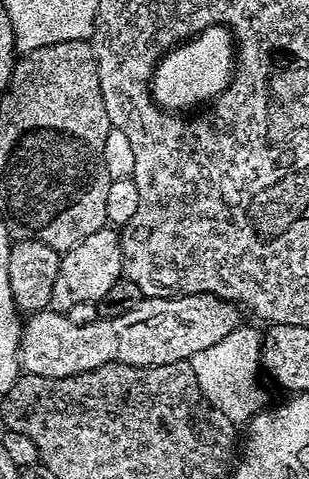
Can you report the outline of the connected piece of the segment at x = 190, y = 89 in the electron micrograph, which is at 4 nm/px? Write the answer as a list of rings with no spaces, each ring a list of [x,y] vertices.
[[[211,25],[195,37],[169,49],[152,73],[152,99],[162,109],[186,111],[190,105],[211,102],[232,82],[234,38],[222,25]]]

